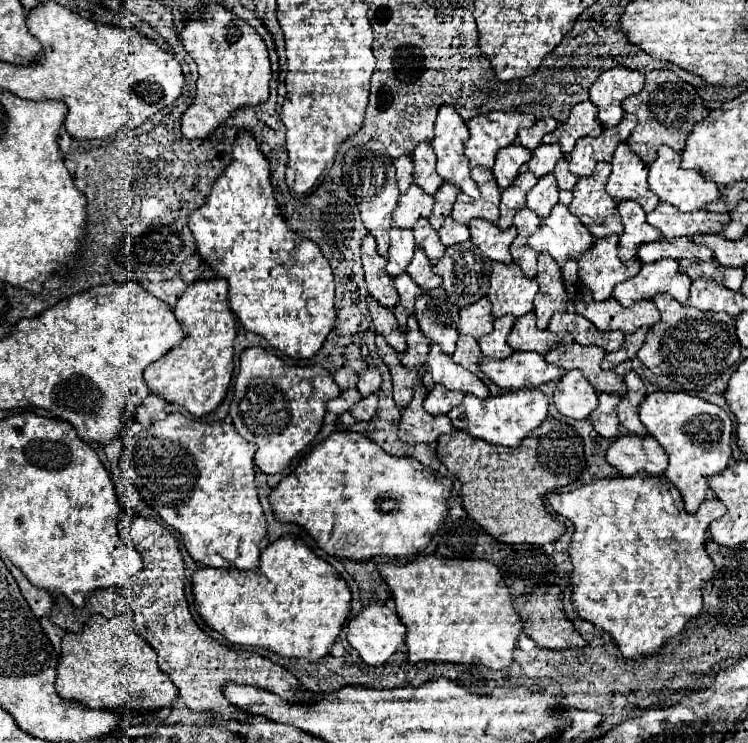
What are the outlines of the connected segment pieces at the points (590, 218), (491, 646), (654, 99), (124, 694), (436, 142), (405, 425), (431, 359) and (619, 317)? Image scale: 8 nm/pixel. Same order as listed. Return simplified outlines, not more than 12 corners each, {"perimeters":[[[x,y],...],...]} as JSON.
{"perimeters":[[[610,162],[596,164],[572,188],[570,212],[594,238],[622,234],[604,184]],[[492,562],[378,566],[410,662],[510,668],[524,622]],[[648,72],[622,102],[638,118],[626,142],[646,164],[682,152],[706,114],[692,84]],[[128,614],[64,634],[56,690],[118,714],[178,688]],[[454,106],[438,110],[432,148],[436,172],[472,200],[464,146],[466,122]],[[418,382],[402,410],[398,436],[412,446],[432,444],[452,432],[448,416],[430,416],[428,390]],[[436,344],[428,354],[434,382],[480,400],[488,386],[456,366]],[[580,286],[578,314],[598,330],[630,334],[652,328],[660,312],[652,300],[624,308],[616,298],[596,302]]]}

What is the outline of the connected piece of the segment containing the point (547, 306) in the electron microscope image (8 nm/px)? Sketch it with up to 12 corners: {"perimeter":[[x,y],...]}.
{"perimeter":[[546,252],[538,256],[534,300],[538,328],[568,302],[562,272]]}

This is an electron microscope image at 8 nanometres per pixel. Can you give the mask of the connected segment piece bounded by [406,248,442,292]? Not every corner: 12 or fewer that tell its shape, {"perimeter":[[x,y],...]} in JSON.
{"perimeter":[[420,248],[406,272],[424,292],[442,286]]}

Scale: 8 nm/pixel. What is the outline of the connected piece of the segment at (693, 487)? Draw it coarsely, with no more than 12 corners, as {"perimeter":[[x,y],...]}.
{"perimeter":[[652,392],[640,420],[696,514],[732,464],[732,420],[686,392]]}

